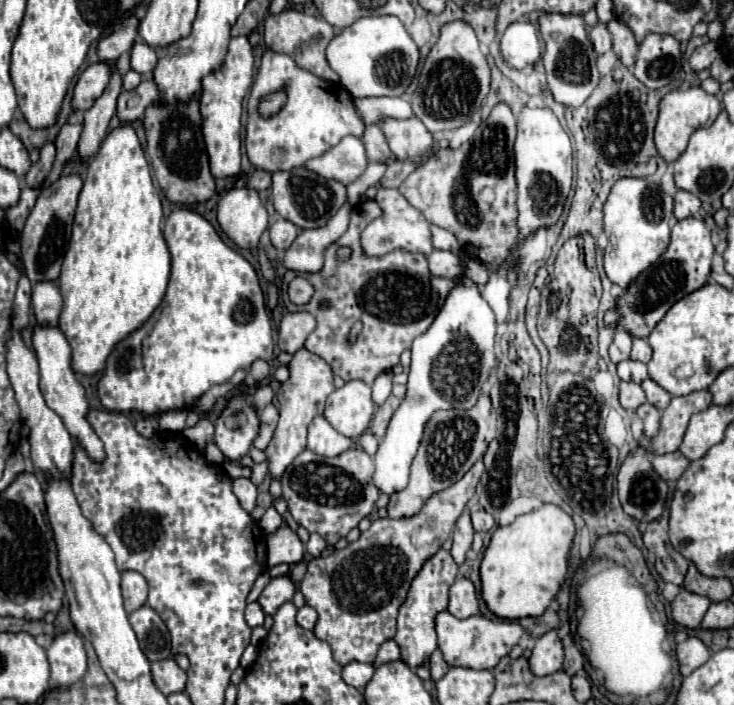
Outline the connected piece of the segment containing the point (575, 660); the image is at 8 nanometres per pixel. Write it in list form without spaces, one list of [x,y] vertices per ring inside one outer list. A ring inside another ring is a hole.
[[[568,632],[562,638],[564,644],[564,652],[566,652],[566,660],[564,660],[564,672],[568,672],[568,676],[574,676],[576,672],[582,672],[582,664],[584,664],[584,656],[582,652],[576,648],[572,634]]]

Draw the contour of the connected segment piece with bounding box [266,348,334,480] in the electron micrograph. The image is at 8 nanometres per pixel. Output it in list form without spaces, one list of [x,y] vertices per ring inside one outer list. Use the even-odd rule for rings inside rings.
[[[304,348],[292,356],[292,362],[288,364],[288,368],[290,368],[290,378],[280,386],[276,394],[280,402],[280,422],[266,448],[268,472],[272,480],[278,480],[288,468],[288,464],[292,464],[292,460],[306,448],[306,428],[314,420],[314,416],[320,416],[324,412],[326,398],[334,390],[334,374],[330,366],[320,356]]]

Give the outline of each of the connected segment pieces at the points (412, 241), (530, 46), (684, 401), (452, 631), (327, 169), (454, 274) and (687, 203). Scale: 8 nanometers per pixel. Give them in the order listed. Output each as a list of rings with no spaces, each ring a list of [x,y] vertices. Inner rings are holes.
[[[378,188],[376,202],[384,210],[384,214],[380,218],[372,220],[362,232],[362,250],[364,250],[366,256],[384,256],[384,254],[394,252],[394,250],[406,250],[406,252],[412,252],[412,254],[428,256],[434,250],[428,220],[416,208],[412,208],[404,200],[404,196],[400,196],[398,190]]]
[[[532,20],[512,22],[500,40],[500,50],[506,62],[518,70],[534,66],[542,56],[538,26]]]
[[[710,390],[692,392],[688,396],[674,396],[668,404],[668,408],[662,410],[660,420],[660,432],[652,444],[656,454],[668,454],[676,452],[682,444],[684,432],[688,428],[688,420],[692,414],[706,410],[712,404]]]
[[[440,612],[436,616],[438,648],[450,666],[464,666],[474,670],[492,670],[510,650],[520,642],[524,628],[514,620],[490,620],[482,614],[470,616],[468,620],[454,618],[450,612]]]
[[[346,136],[344,140],[340,140],[340,144],[324,152],[324,156],[318,156],[316,160],[310,160],[306,164],[306,168],[316,172],[318,176],[342,182],[344,186],[358,180],[366,172],[366,166],[366,148],[356,136]]]
[[[434,250],[428,256],[428,266],[432,276],[442,276],[442,278],[450,278],[454,282],[462,280],[464,270],[462,270],[462,262],[456,254],[452,252],[444,252],[444,250]]]
[[[678,190],[676,196],[674,196],[674,216],[678,220],[684,220],[692,214],[696,214],[700,210],[700,198],[694,196],[692,192],[684,192],[684,190]]]

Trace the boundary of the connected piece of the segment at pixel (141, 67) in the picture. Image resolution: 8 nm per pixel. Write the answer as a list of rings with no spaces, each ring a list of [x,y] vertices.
[[[138,40],[132,46],[132,70],[140,72],[140,74],[150,74],[152,68],[156,66],[156,62],[158,62],[158,56],[152,46],[148,46],[142,40]]]

